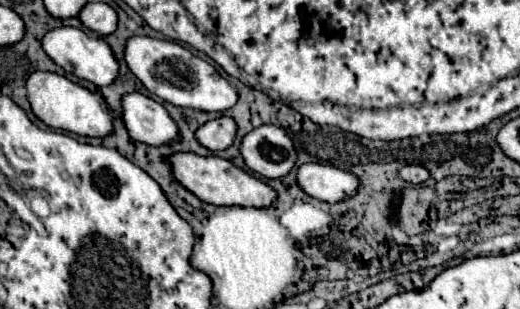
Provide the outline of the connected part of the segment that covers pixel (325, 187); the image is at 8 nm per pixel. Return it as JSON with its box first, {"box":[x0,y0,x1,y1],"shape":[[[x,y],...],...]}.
{"box":[297,164,359,204],"shape":[[[325,164],[299,166],[297,184],[311,198],[317,198],[329,204],[351,198],[353,192],[359,188],[357,176]]]}

